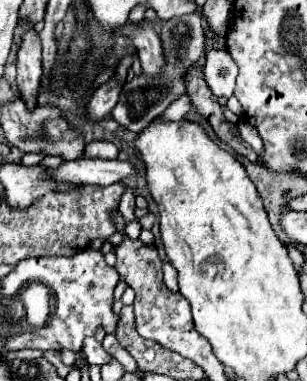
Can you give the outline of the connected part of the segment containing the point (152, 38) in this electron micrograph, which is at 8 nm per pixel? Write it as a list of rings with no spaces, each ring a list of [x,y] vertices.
[[[128,20],[124,26],[116,28],[114,32],[122,34],[134,42],[134,46],[138,50],[138,58],[142,62],[142,70],[146,74],[158,74],[160,72],[160,66],[164,66],[162,42],[148,20],[142,20],[140,24],[134,24]]]

